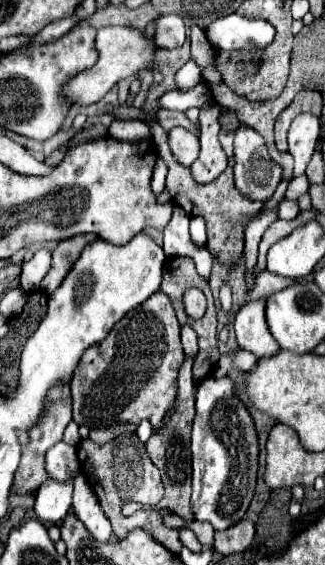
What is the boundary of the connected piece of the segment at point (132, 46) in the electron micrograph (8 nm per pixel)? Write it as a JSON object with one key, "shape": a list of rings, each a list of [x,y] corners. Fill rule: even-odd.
{"shape":[[[101,27],[97,31],[97,49],[99,49],[99,61],[93,69],[87,69],[85,73],[79,73],[65,85],[65,95],[77,103],[77,105],[89,105],[97,103],[109,89],[113,89],[121,79],[137,75],[139,71],[149,69],[153,73],[156,83],[163,80],[163,76],[155,69],[155,39],[147,37],[141,29],[133,27]]]}

